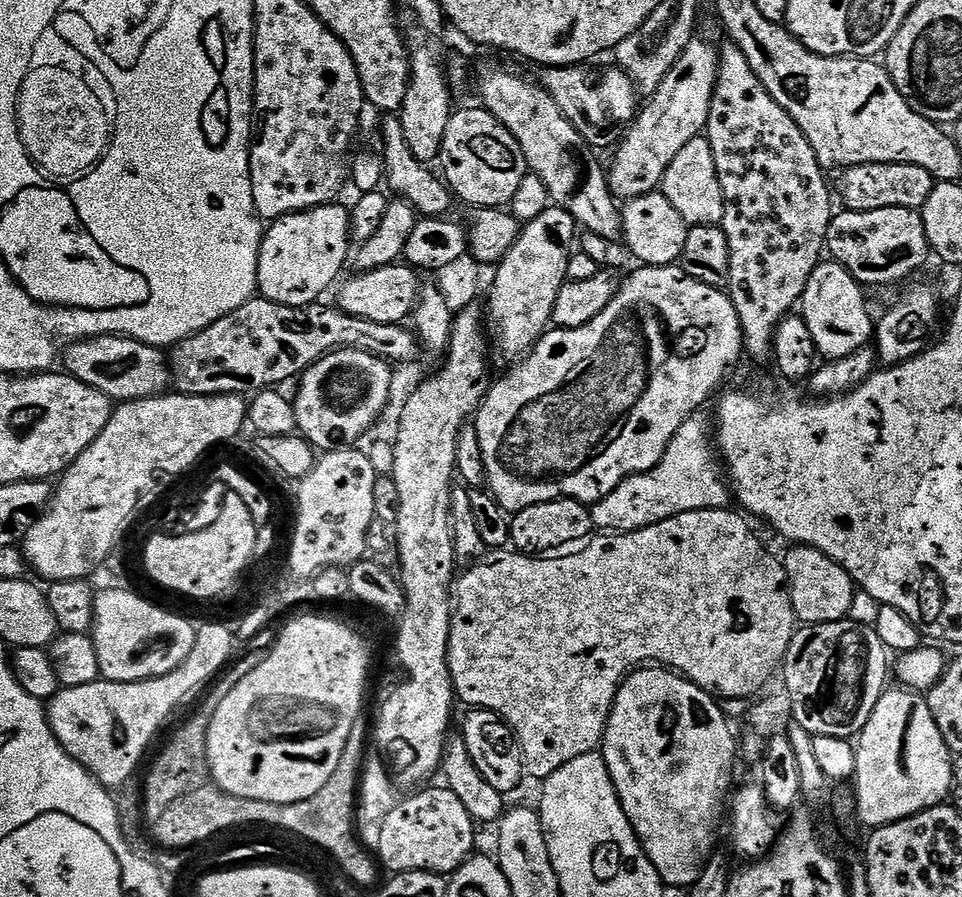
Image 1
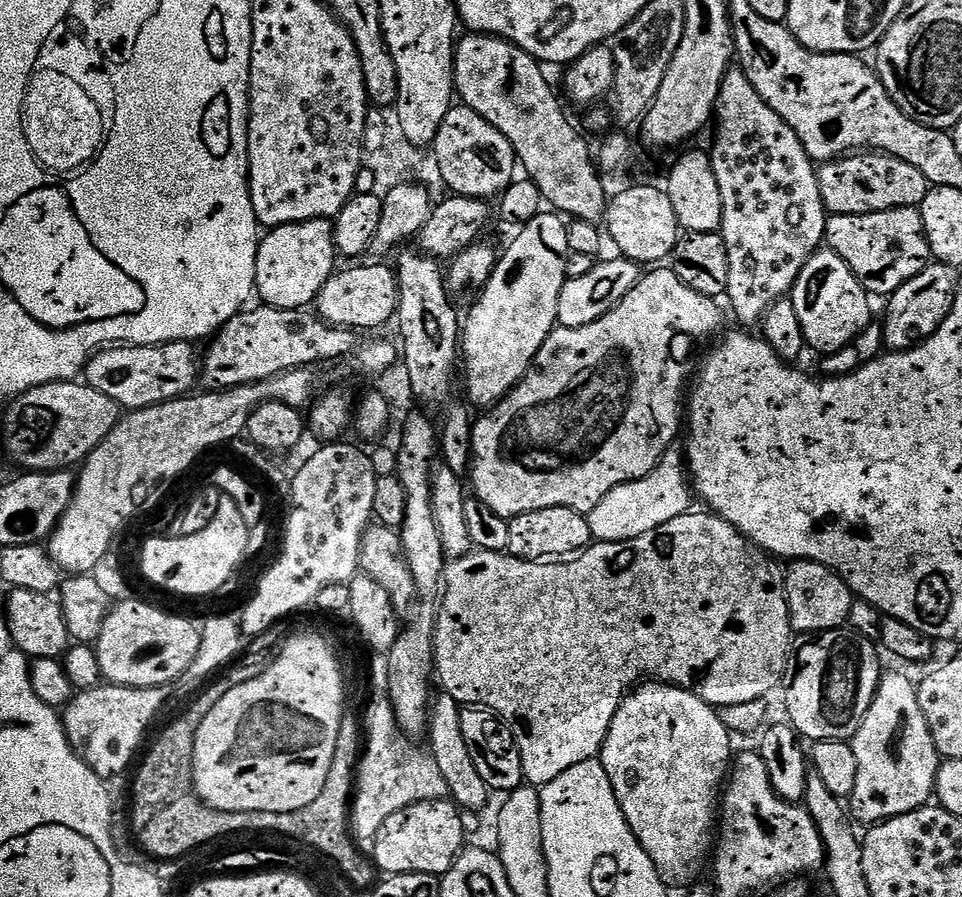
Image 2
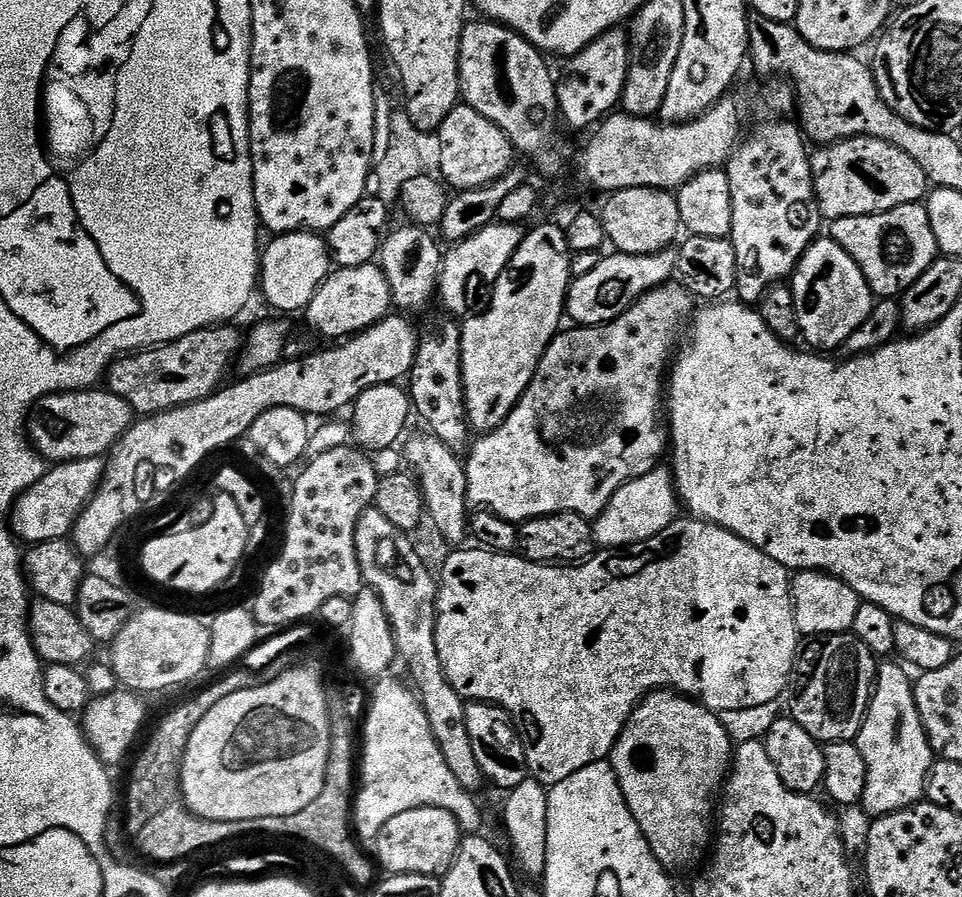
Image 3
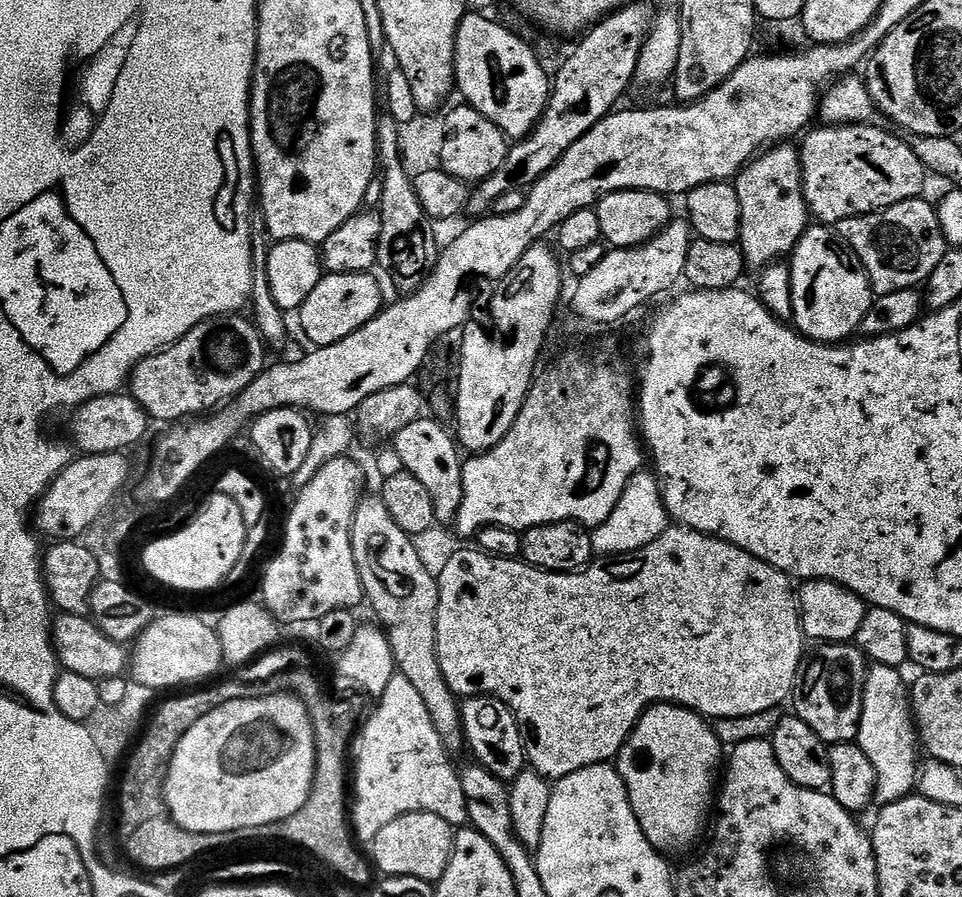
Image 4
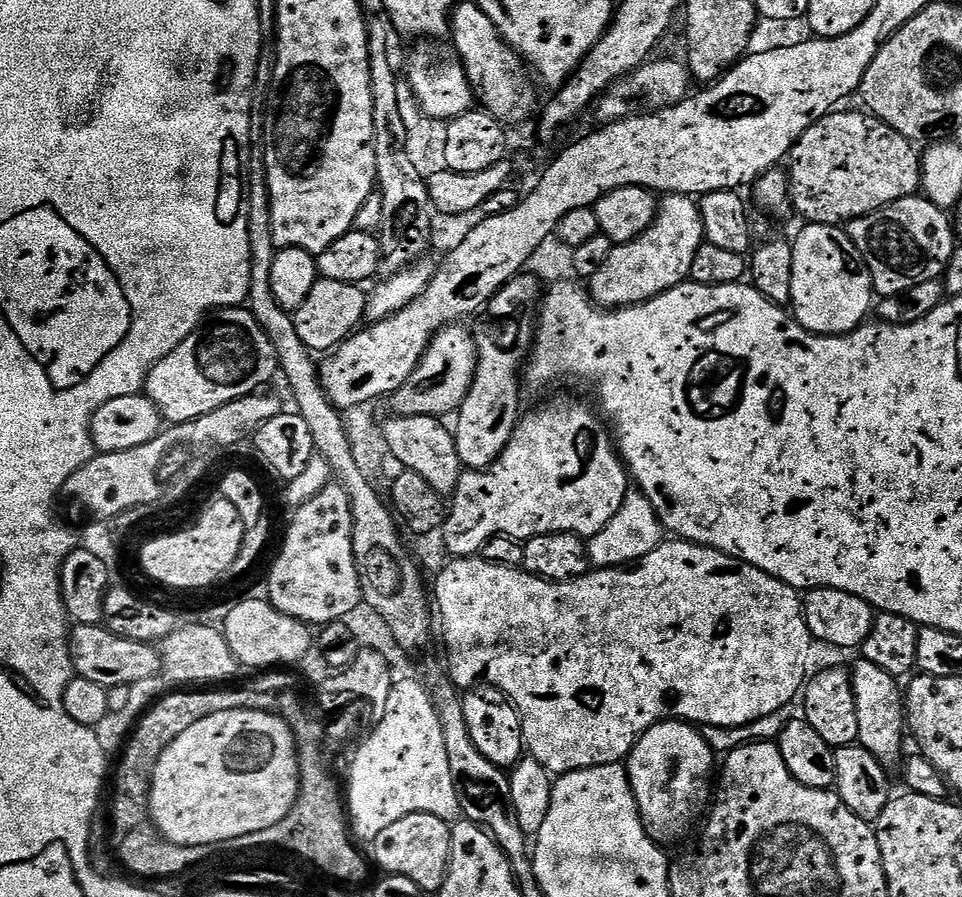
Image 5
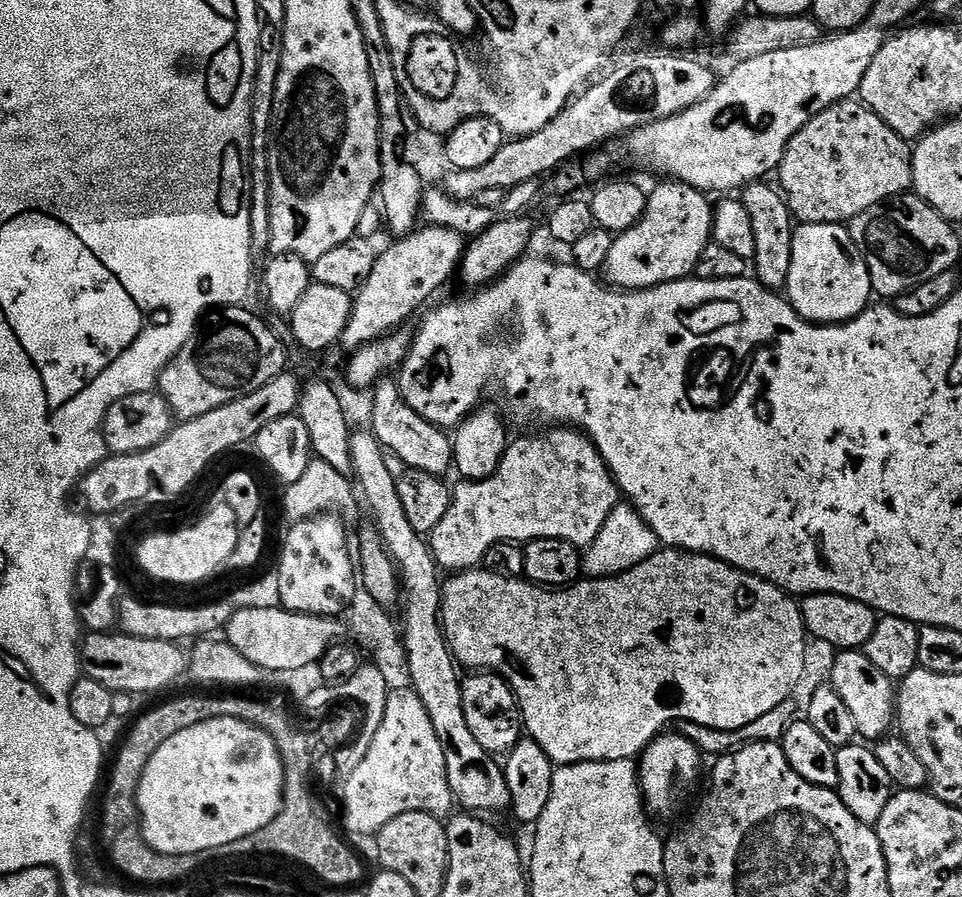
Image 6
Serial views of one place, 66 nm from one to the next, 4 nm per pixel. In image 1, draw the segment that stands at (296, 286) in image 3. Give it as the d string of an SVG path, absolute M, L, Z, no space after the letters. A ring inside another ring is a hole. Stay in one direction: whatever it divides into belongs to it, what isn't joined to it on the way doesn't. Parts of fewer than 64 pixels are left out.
M340 202L323 204L271 221L260 241L256 271L259 295L265 300L291 308L307 308L317 303L320 295L341 279L340 271L344 263L347 260L349 263L351 234L349 209L343 208Z

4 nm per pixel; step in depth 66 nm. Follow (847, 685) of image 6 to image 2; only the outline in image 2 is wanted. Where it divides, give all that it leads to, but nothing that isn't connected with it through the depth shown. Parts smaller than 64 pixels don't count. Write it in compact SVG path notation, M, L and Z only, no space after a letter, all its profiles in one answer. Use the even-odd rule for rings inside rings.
M885 671L874 702L870 702L862 726L850 741L854 758L858 758L858 782L854 782L850 797L850 812L864 826L913 812L933 799L942 757L934 746L916 690L917 685L906 673Z

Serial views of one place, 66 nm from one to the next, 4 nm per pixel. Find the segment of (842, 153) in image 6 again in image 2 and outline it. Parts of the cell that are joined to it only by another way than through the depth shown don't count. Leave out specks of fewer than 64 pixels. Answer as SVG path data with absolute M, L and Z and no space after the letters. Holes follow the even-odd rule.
M871 150L865 151L863 154L845 154L838 160L821 163L818 175L820 193L824 195L825 209L837 216L861 216L895 208L919 208L930 187L926 174L922 174L922 170L910 166L910 162L902 162L893 156L885 156L883 152Z

